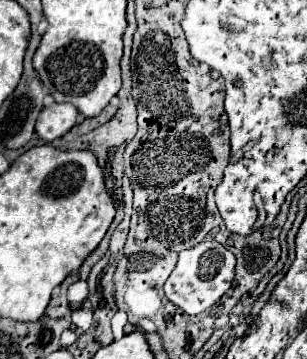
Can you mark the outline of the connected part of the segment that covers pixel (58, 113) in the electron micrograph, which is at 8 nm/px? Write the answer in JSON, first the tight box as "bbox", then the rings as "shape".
{"bbox":[36,104,78,142],"shape":[[[50,104],[46,106],[36,122],[36,134],[44,142],[52,142],[60,136],[64,136],[78,118],[78,110],[72,104]]]}

